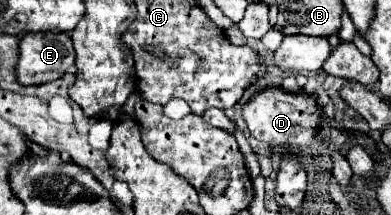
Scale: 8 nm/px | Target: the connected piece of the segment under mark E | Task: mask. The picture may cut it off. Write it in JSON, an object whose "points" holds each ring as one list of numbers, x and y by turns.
{"points":[[38,32,20,38,16,80,22,86,58,80,70,66,74,66,74,48,66,32]]}

